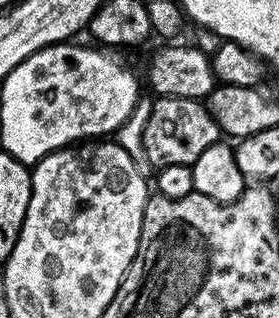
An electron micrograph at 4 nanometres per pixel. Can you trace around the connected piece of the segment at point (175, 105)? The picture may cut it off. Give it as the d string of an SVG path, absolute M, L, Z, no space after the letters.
M159 98L150 105L149 122L145 122L145 154L149 154L152 169L169 166L187 166L197 162L209 146L220 143L221 133L217 122L209 114L206 103L201 100Z

